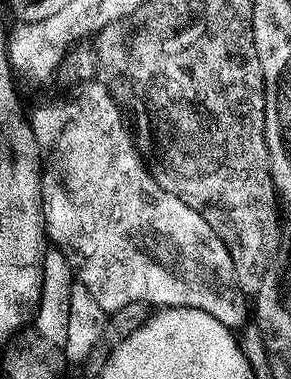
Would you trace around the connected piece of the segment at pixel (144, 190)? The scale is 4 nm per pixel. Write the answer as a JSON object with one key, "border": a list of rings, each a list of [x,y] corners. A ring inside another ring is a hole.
{"border":[[[90,83],[82,91],[83,93],[79,97],[74,97],[71,101],[64,102],[63,105],[44,105],[34,114],[31,112],[28,117],[30,129],[34,133],[38,152],[42,159],[42,182],[40,183],[42,224],[49,244],[55,250],[63,253],[64,259],[73,269],[73,276],[76,278],[77,284],[88,289],[89,294],[96,299],[96,303],[103,308],[107,315],[120,311],[122,307],[130,303],[142,303],[145,307],[158,305],[154,307],[199,309],[212,315],[220,323],[224,323],[224,327],[228,327],[231,331],[241,330],[247,324],[247,322],[245,323],[246,317],[248,321],[248,301],[242,290],[238,288],[238,281],[234,278],[232,259],[221,239],[216,235],[216,231],[212,231],[212,227],[208,227],[208,223],[204,223],[204,219],[196,211],[192,211],[192,207],[188,207],[172,195],[168,195],[152,179],[150,172],[142,164],[142,158],[138,156],[131,130],[124,120],[124,114],[108,90],[103,85]]]}

